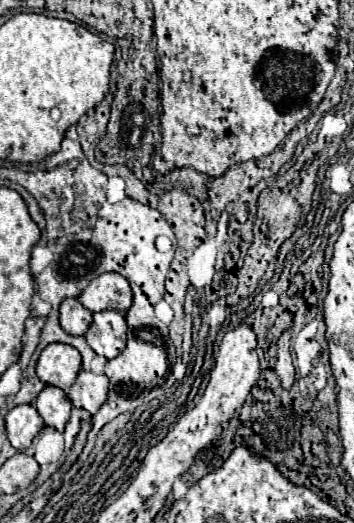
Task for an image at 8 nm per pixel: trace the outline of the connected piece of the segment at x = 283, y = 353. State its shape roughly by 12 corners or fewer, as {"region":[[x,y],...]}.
{"region":[[284,331],[278,339],[276,373],[282,387],[296,381],[290,341],[292,333]]}

